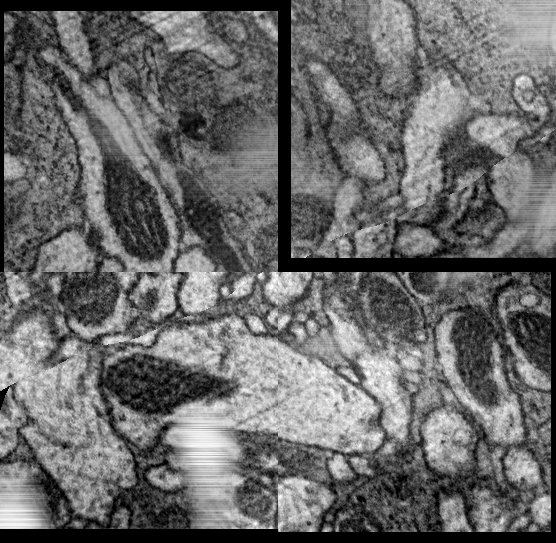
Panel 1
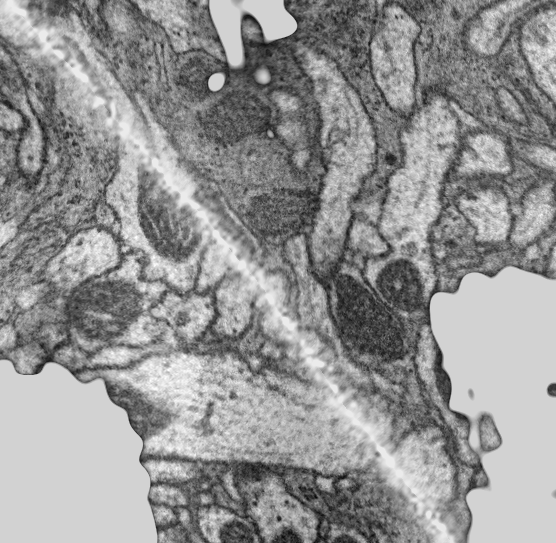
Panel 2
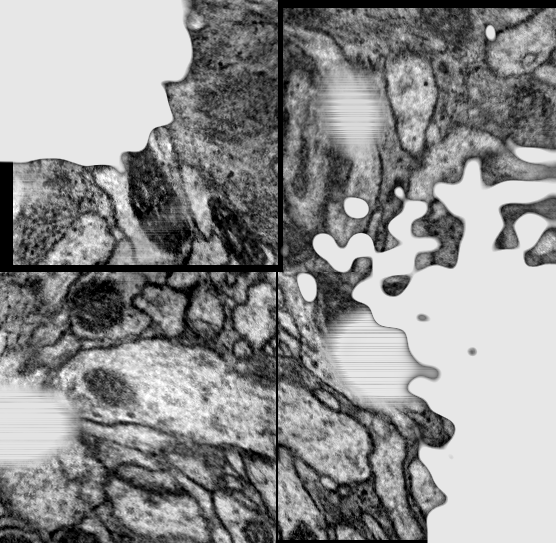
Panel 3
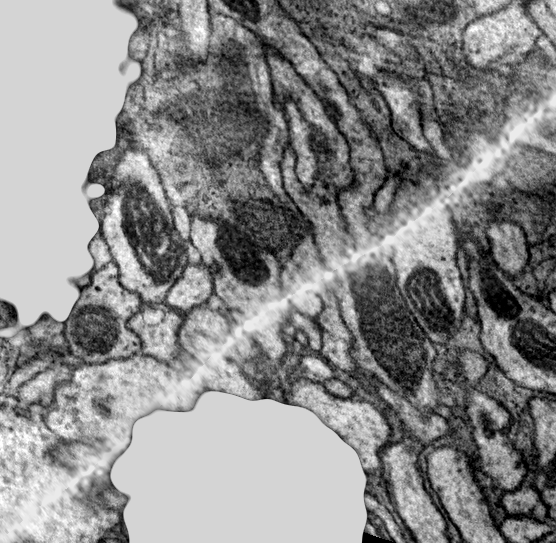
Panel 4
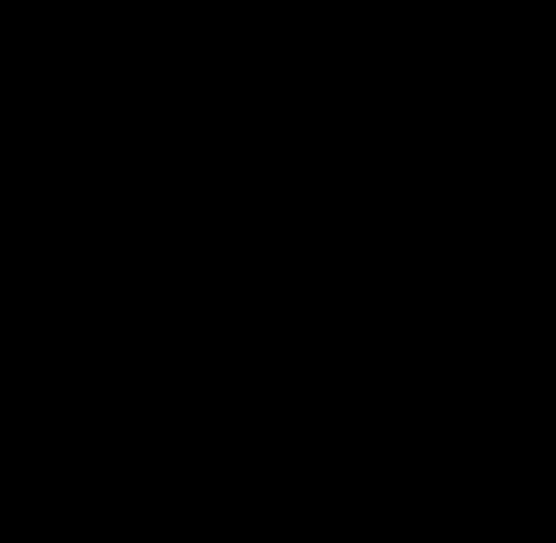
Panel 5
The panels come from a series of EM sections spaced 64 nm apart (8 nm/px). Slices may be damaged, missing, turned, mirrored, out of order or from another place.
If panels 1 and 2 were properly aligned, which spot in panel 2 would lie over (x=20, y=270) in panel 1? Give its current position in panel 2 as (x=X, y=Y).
(x=42, y=256)

